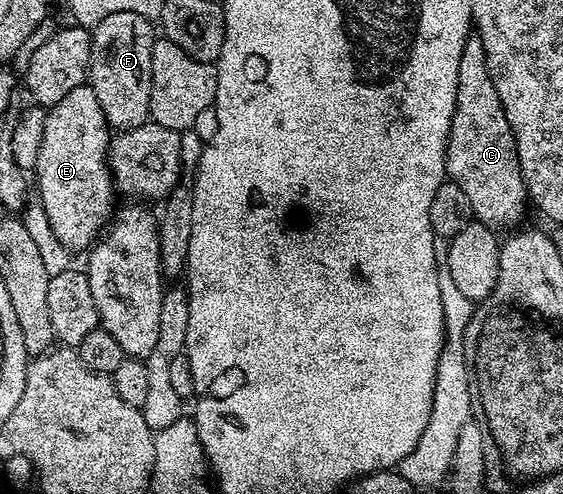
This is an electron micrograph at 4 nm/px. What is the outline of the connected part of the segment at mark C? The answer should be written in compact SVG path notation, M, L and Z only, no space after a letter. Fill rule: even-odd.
M476 35L465 40L463 55L459 55L457 102L445 144L445 171L448 180L458 184L467 195L473 217L482 225L497 231L520 226L517 224L525 213L525 201L527 205L525 177L521 174L511 123L507 123L499 91L495 91L495 83L491 83L487 71L487 51L483 51L483 43Z

